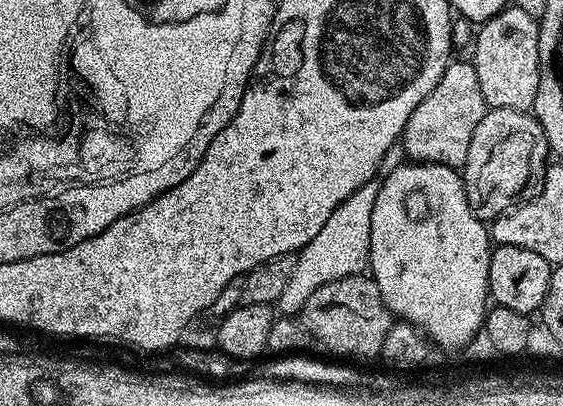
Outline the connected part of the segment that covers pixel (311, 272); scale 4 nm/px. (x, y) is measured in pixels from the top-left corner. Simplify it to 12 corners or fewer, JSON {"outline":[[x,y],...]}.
{"outline":[[373,178],[302,248],[275,302],[298,316],[312,291],[369,264]]}

